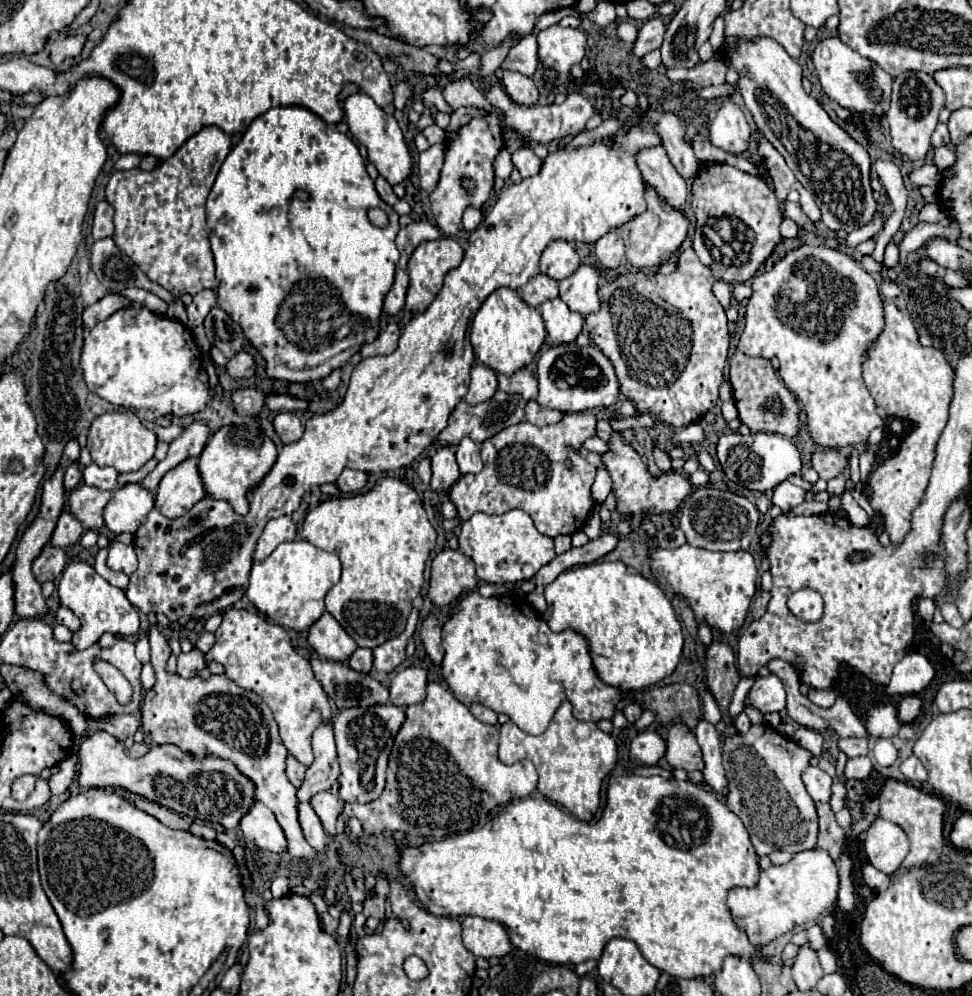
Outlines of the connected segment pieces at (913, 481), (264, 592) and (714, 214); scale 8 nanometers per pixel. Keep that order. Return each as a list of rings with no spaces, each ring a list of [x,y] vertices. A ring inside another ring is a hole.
[[[883,301],[885,313],[885,327],[879,337],[869,345],[867,357],[863,363],[863,379],[867,389],[871,391],[875,403],[881,406],[888,416],[908,415],[915,425],[915,431],[900,443],[897,453],[881,463],[869,475],[869,489],[871,489],[871,507],[883,519],[883,527],[889,533],[893,543],[901,543],[901,539],[909,531],[909,519],[913,507],[917,507],[919,487],[917,475],[923,475],[923,491],[929,481],[929,469],[935,457],[937,439],[947,423],[947,409],[949,399],[953,395],[953,369],[945,361],[943,353],[935,347],[923,347],[919,343],[919,335],[915,325],[907,315],[903,315],[893,301]]]
[[[305,539],[281,543],[269,557],[253,563],[247,597],[259,609],[281,627],[307,631],[325,611],[323,599],[327,591],[339,581],[341,561],[337,555],[311,545]]]
[[[711,163],[711,165],[703,165],[701,173],[693,181],[691,197],[693,197],[691,207],[697,217],[693,249],[699,261],[713,269],[715,279],[727,283],[743,283],[751,279],[759,269],[759,265],[763,265],[763,261],[771,255],[773,247],[781,241],[779,235],[781,215],[775,193],[759,177],[739,171],[733,165]],[[711,219],[723,219],[723,221],[739,219],[745,231],[731,227],[731,231],[727,233],[717,233],[715,227],[709,225]],[[705,223],[707,223],[707,231],[703,231]]]

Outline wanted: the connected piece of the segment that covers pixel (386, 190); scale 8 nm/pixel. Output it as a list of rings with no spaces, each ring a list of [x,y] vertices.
[[[379,175],[377,179],[375,179],[375,189],[377,189],[377,193],[379,193],[379,197],[387,203],[387,205],[395,205],[399,199],[397,199],[397,195],[393,193],[393,189],[391,189],[391,185]]]

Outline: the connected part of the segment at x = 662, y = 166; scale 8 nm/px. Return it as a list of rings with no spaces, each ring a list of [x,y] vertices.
[[[661,145],[641,151],[641,155],[637,155],[637,165],[641,167],[645,183],[651,185],[669,207],[677,211],[685,209],[687,183],[677,175]]]

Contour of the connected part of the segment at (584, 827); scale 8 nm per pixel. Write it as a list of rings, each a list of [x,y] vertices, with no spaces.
[[[621,775],[610,777],[607,787],[607,805],[603,809],[603,815],[597,823],[585,823],[563,811],[559,805],[551,803],[545,797],[523,797],[507,803],[499,815],[495,815],[491,821],[487,821],[481,827],[475,827],[465,833],[449,835],[441,841],[423,843],[421,847],[403,847],[399,851],[399,871],[407,877],[409,885],[415,889],[415,897],[429,913],[437,917],[463,917],[463,915],[477,915],[483,919],[499,921],[509,941],[529,953],[535,955],[547,963],[553,965],[577,965],[587,959],[597,961],[601,957],[601,951],[609,939],[623,937],[629,941],[635,941],[639,945],[639,951],[643,957],[657,967],[659,971],[665,971],[673,977],[709,977],[721,969],[721,963],[727,955],[739,955],[739,957],[755,957],[759,953],[757,947],[749,945],[747,935],[733,923],[729,909],[725,905],[727,891],[733,887],[753,887],[759,879],[759,865],[757,855],[749,843],[749,833],[745,831],[741,819],[733,815],[733,811],[723,803],[715,793],[705,791],[691,781],[677,781],[677,779],[663,779],[663,777],[639,777],[639,775]]]

